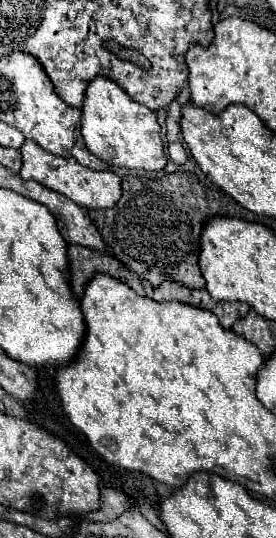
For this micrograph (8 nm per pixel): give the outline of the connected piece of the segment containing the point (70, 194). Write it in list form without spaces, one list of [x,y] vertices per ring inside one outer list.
[[[25,140],[25,144],[21,146],[21,154],[23,154],[23,168],[19,174],[23,180],[35,180],[35,182],[47,186],[49,190],[67,196],[75,204],[79,204],[83,208],[91,208],[91,210],[113,208],[119,202],[121,178],[113,172],[95,172],[87,166],[81,166],[75,158],[59,158],[59,156],[43,150],[33,140]]]

